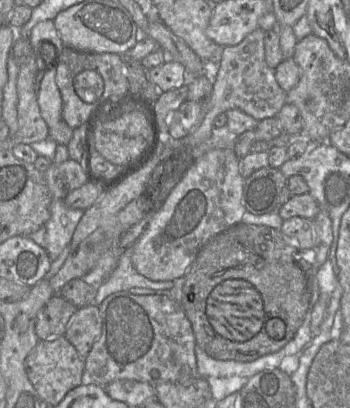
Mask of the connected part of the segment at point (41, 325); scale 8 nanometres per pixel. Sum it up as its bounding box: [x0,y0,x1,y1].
[35,294,77,340]

